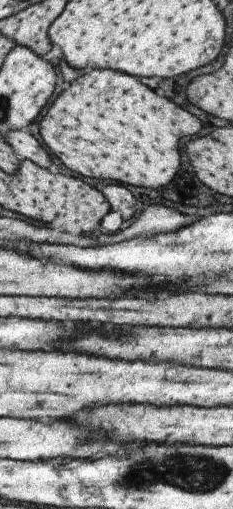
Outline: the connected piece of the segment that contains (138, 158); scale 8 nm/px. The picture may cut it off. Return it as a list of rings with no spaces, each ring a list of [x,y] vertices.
[[[93,70],[77,78],[67,90],[63,90],[53,104],[47,108],[39,122],[39,136],[43,144],[51,150],[61,164],[89,178],[113,180],[127,186],[161,188],[173,180],[179,168],[179,140],[185,136],[195,136],[201,130],[201,122],[187,110],[175,106],[167,98],[159,98],[153,90],[139,84],[137,78],[113,72],[113,70]]]

